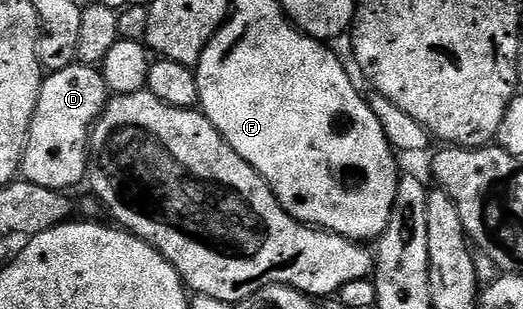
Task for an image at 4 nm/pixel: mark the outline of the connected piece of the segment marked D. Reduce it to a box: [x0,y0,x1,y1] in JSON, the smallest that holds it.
[20,62,108,192]

